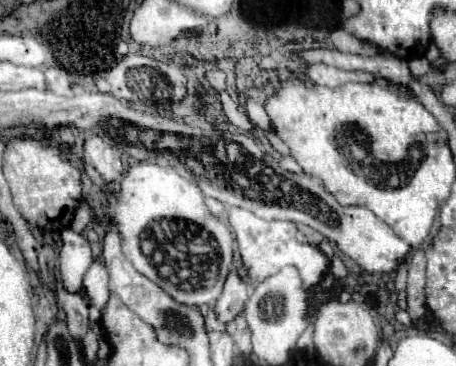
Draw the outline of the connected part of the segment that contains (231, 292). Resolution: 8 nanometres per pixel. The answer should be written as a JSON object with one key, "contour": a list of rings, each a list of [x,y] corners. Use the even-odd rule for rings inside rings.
{"contour":[[[231,269],[229,277],[225,281],[223,293],[215,303],[215,311],[219,315],[219,321],[223,321],[223,323],[233,321],[237,317],[237,313],[241,313],[247,297],[249,297],[249,285],[239,277],[239,273],[235,269]]]}

